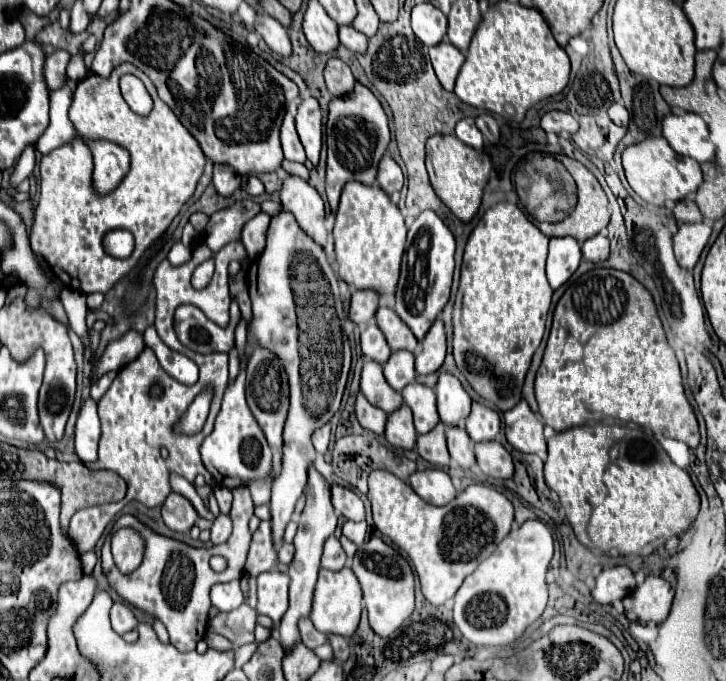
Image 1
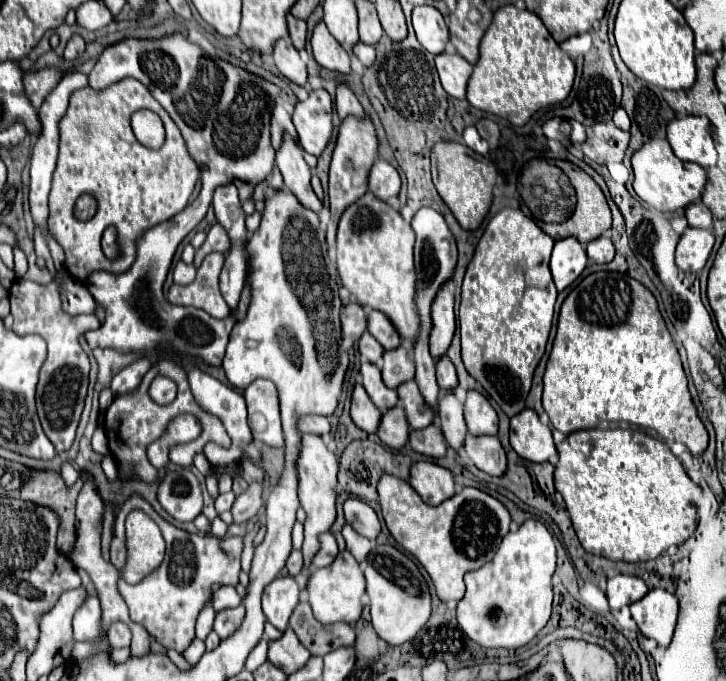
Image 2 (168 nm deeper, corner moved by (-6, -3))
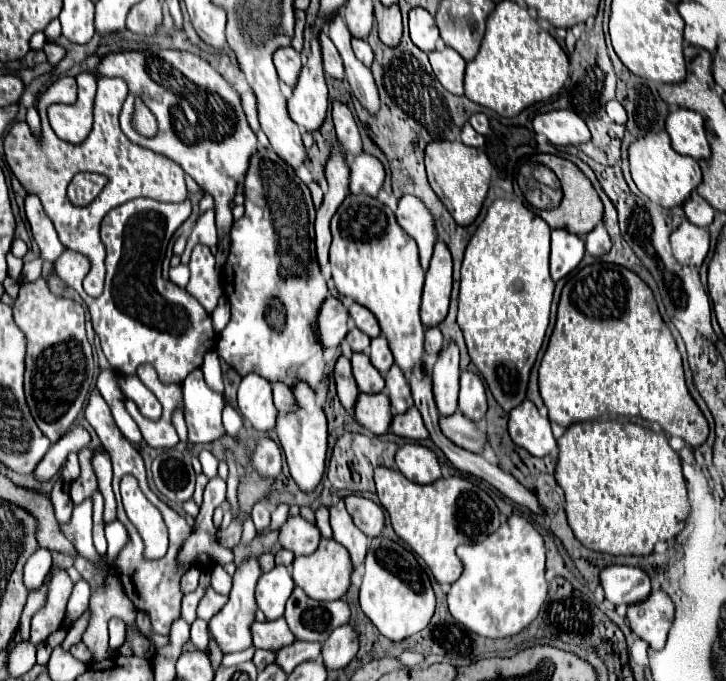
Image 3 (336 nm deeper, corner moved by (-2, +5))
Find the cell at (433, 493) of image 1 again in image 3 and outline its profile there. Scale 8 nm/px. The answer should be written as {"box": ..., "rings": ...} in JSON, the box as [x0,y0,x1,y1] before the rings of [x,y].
{"box":[395,444,441,484],"rings":[[[403,444],[395,454],[395,464],[405,478],[417,484],[431,484],[441,478],[437,456],[421,444]]]}

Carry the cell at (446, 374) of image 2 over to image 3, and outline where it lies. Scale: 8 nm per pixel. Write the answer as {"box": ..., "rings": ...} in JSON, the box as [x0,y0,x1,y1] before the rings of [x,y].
{"box":[425,326,443,358],"rings":[[[431,326],[425,330],[425,352],[435,358],[443,348],[443,336],[441,336],[441,330],[437,326]]]}

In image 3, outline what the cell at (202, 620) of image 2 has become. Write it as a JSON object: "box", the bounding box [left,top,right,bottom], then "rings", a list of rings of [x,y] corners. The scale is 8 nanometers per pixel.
{"box":[181,570,209,624],"rings":[[[203,570],[201,572],[201,582],[199,582],[199,588],[191,594],[185,594],[183,600],[181,600],[181,618],[187,620],[187,624],[191,624],[197,616],[195,616],[195,608],[199,604],[199,600],[203,598],[203,592],[205,592],[205,586],[209,586],[209,570]]]}

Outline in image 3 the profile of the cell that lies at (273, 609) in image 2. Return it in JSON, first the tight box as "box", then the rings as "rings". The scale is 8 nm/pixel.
{"box":[255,566,293,620],"rings":[[[275,566],[273,570],[265,572],[263,576],[259,576],[259,584],[255,586],[255,600],[257,600],[257,608],[265,614],[267,620],[277,620],[283,616],[285,612],[285,602],[289,600],[291,592],[293,592],[293,578],[287,572],[285,566]]]}

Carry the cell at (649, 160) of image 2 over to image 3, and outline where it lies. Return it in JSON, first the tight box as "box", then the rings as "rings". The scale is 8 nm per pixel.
{"box":[629,132,701,208],"rings":[[[657,132],[657,134],[647,134],[633,142],[629,146],[629,164],[631,164],[631,176],[637,188],[653,202],[661,204],[663,208],[673,208],[679,206],[687,200],[687,196],[701,184],[701,168],[697,160],[687,158],[683,154],[677,154],[671,148],[669,134],[667,132]]]}

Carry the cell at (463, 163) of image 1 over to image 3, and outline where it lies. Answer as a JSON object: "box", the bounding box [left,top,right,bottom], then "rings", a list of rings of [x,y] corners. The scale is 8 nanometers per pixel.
{"box":[425,140,491,226],"rings":[[[437,140],[427,144],[425,148],[425,168],[429,176],[429,184],[439,196],[439,200],[445,204],[449,214],[455,218],[459,226],[469,226],[487,196],[489,190],[489,180],[491,180],[491,162],[487,154],[479,148],[469,148],[463,142],[447,142],[447,140]]]}

